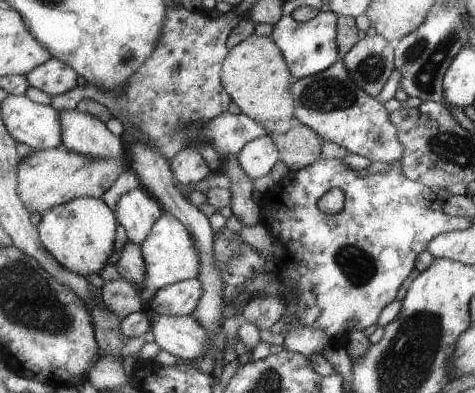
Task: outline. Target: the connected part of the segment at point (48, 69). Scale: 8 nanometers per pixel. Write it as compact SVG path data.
M54 56L27 74L31 86L48 93L52 98L76 88L78 76L74 67Z

